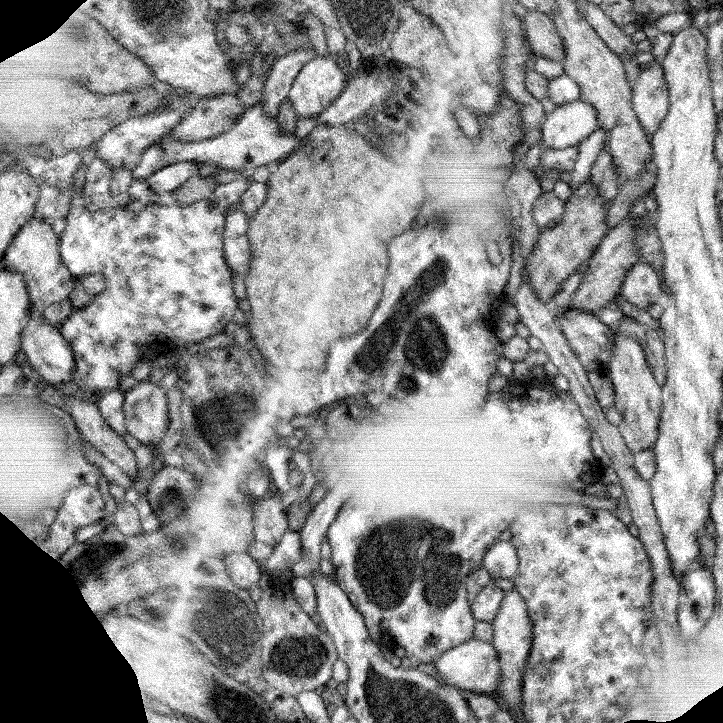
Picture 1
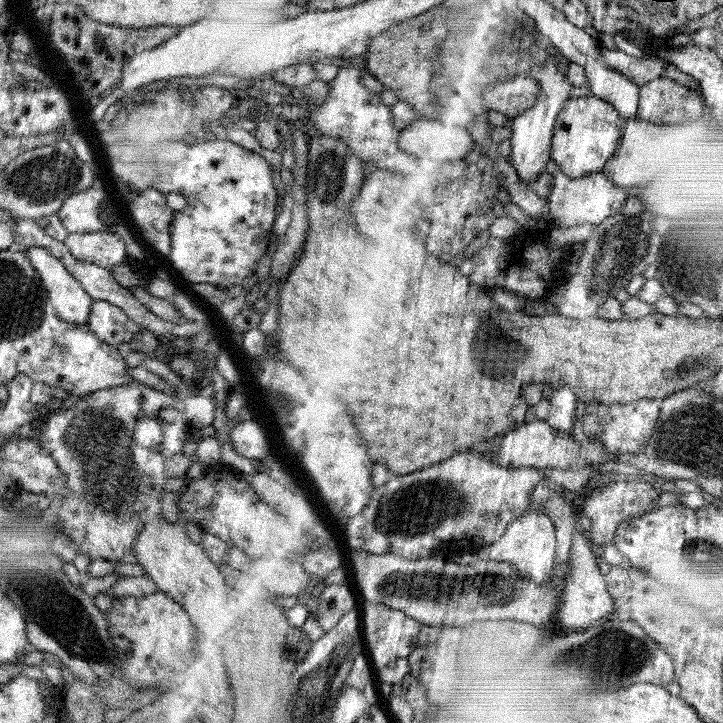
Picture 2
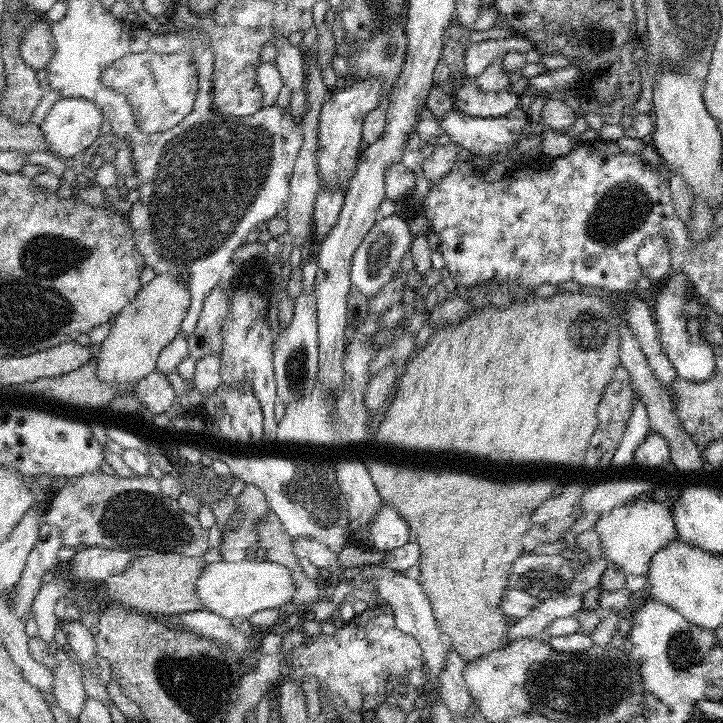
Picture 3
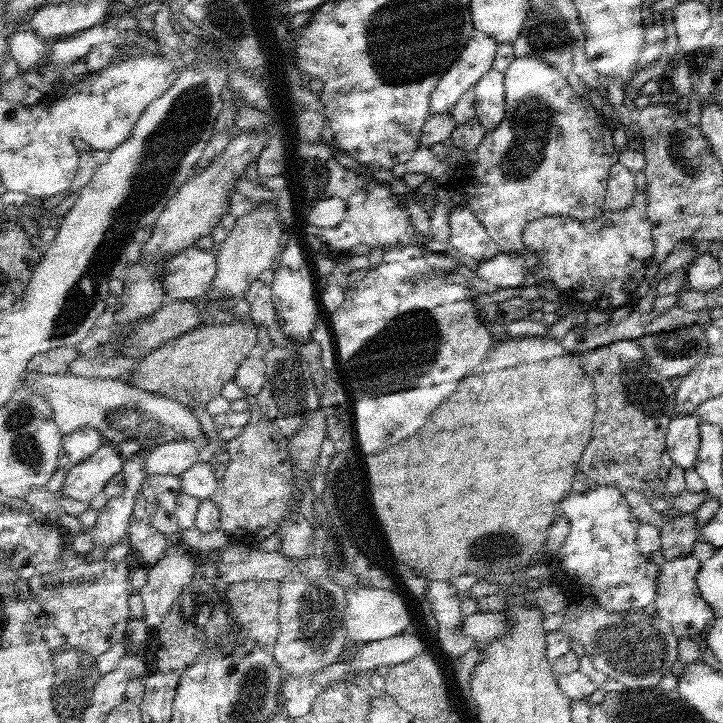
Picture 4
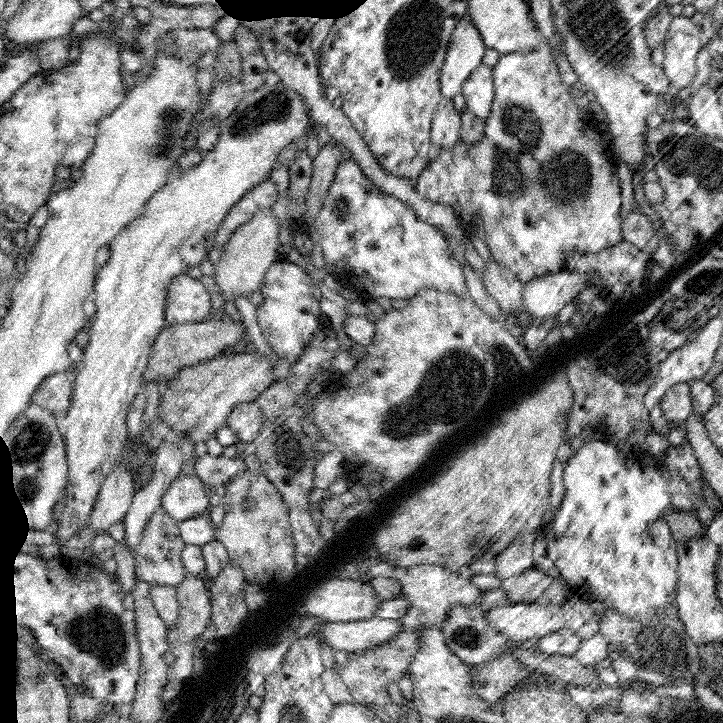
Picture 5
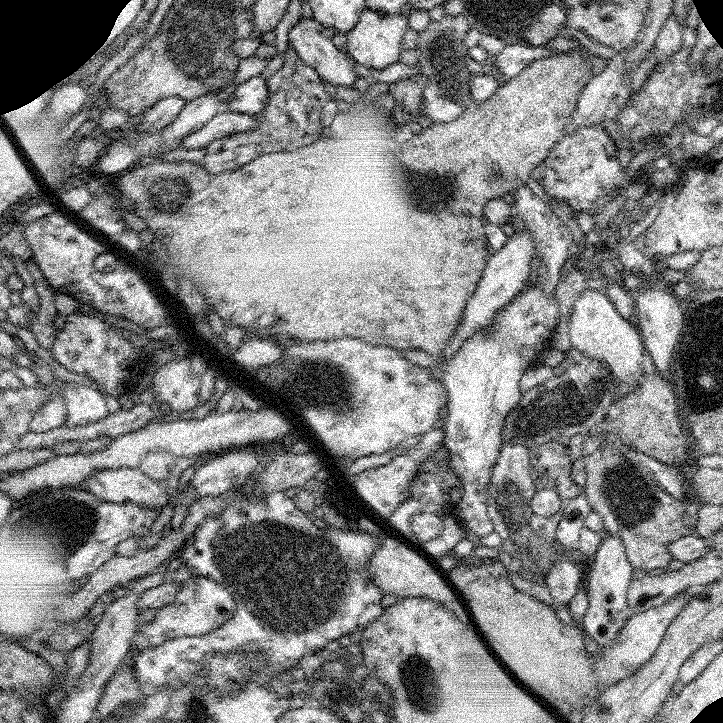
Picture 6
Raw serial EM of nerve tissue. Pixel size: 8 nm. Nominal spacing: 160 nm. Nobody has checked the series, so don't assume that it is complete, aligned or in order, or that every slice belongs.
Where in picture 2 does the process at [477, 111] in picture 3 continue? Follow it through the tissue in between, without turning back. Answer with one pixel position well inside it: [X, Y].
[105, 247]

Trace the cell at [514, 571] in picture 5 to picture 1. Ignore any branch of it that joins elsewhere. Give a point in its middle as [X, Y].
[235, 253]

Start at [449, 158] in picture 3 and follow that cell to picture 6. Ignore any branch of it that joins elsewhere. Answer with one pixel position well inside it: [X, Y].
[174, 382]

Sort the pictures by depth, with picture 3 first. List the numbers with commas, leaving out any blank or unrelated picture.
3, 6, 2, 4, 5, 1

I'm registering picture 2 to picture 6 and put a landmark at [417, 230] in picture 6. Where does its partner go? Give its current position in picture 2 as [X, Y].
[460, 367]

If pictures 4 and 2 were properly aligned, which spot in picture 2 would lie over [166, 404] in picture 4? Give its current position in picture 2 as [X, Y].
[295, 676]

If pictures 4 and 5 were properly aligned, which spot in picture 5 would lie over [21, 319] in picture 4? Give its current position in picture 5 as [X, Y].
[9, 344]

